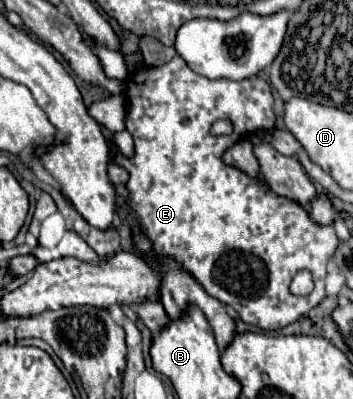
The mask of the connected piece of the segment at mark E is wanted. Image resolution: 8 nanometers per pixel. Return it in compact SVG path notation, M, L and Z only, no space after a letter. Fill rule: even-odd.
M173 56L171 62L167 62L165 66L157 66L157 68L149 68L147 74L131 74L127 80L127 94L129 94L129 116L125 120L127 124L127 130L131 132L133 136L133 144L135 144L135 156L133 158L123 158L121 154L117 156L117 164L123 166L127 172L129 172L129 180L127 180L127 188L129 188L129 200L131 200L131 208L137 212L143 228L145 228L145 234L149 236L149 240L153 242L153 250L165 258L173 258L177 260L177 264L181 264L183 270L187 270L203 288L207 294L211 294L213 298L221 300L223 304L231 306L237 310L239 318L247 324L253 324L253 326L259 326L263 330L279 330L295 320L299 320L303 314L307 314L313 306L317 306L323 298L325 298L325 274L327 274L327 258L337 250L337 236L335 236L335 230L333 226L317 226L309 214L305 212L305 208L289 198L283 198L283 196L277 196L275 192L271 192L271 188L263 182L263 180L255 180L251 176L247 176L245 172L233 168L233 166L227 166L223 164L221 160L221 154L227 146L231 146L233 142L237 142L241 136L249 134L249 132L259 132L259 130L271 130L273 124L275 124L275 114L273 114L273 94L271 94L271 86L267 80L259 78L259 76L251 76L251 78L245 78L245 80L209 80L205 76L199 76L195 74L181 56ZM215 120L231 120L233 124L233 132L229 136L211 136L209 134L209 128ZM299 270L309 270L313 280L315 280L315 288L309 296L293 296L289 292L289 284L293 280L293 276L299 272Z

